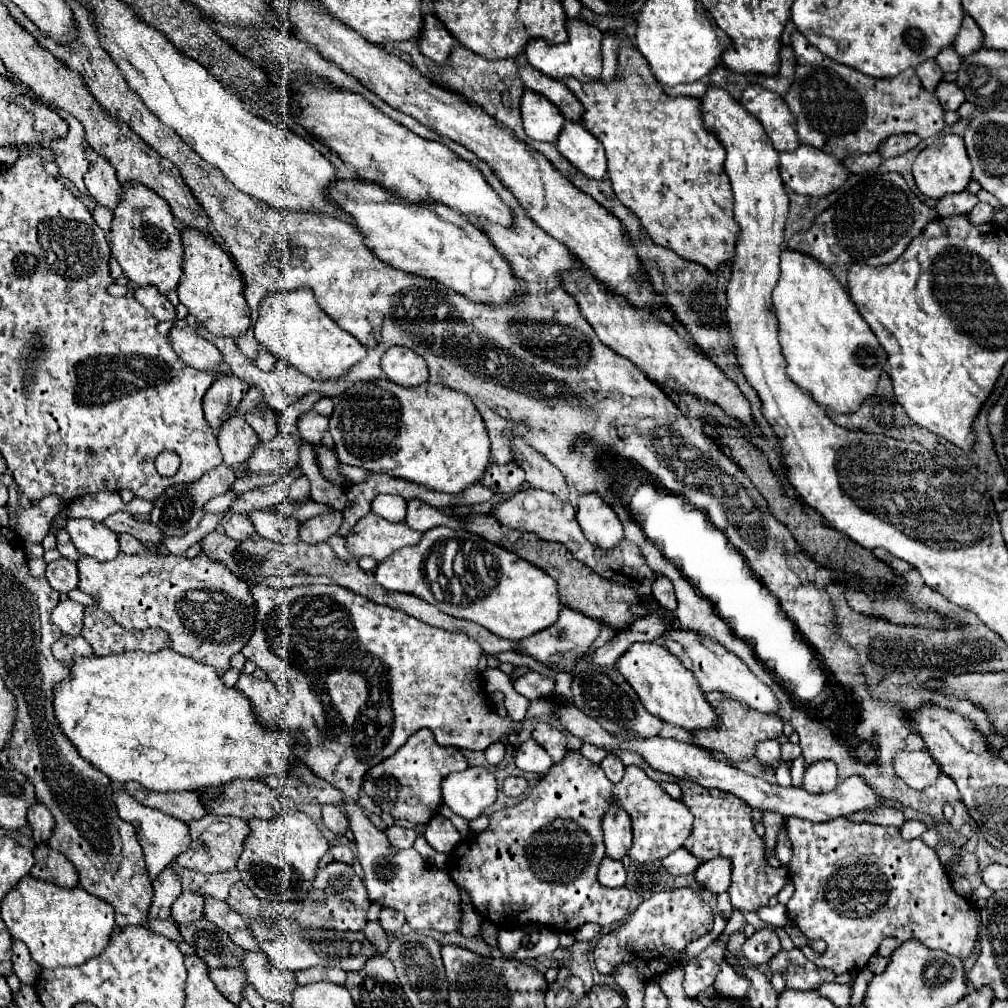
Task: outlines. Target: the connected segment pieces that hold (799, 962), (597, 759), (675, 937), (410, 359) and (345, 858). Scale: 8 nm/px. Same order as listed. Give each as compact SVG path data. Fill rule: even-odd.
M782 950L768 962L772 972L780 972L786 976L786 986L794 990L816 990L824 982L834 982L834 974L826 968L818 968L806 956L794 950Z
M584 744L580 752L594 764L600 764L606 758L606 754L608 754L604 748L598 748L598 746L592 746L592 744Z
M676 888L658 892L644 900L636 912L616 930L598 938L594 948L594 964L600 974L616 974L620 964L632 964L640 980L650 982L674 966L682 966L680 958L692 940L712 930L714 912L702 902L692 888ZM672 926L672 928L670 928ZM654 940L654 942L652 942Z
M392 346L382 356L382 370L400 386L420 386L428 382L428 368L424 358L404 346Z
M338 844L338 846L330 846L330 852L332 852L334 860L338 860L338 862L346 862L346 864L350 864L352 858L354 858L350 846L340 846L340 844Z

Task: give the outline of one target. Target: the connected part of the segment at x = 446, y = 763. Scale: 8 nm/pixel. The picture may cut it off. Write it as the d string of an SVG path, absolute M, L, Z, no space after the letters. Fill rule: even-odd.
M422 728L414 736L410 736L396 754L370 768L362 780L362 788L376 806L392 814L394 818L402 818L412 824L426 824L434 814L438 814L438 808L442 804L440 782L450 772L466 768L468 762L458 748L438 746L432 732L428 728Z

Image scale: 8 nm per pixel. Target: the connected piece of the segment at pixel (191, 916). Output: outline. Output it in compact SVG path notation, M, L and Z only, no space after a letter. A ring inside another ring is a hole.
M186 890L172 904L172 920L180 926L190 926L202 918L202 896L194 890Z

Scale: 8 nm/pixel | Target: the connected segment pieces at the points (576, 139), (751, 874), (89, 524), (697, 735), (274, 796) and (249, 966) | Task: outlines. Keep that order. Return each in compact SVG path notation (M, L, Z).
M568 122L556 144L560 154L584 176L594 180L602 180L606 176L604 146L582 124Z
M678 780L678 786L682 790L684 804L694 814L694 830L684 842L684 848L702 862L716 856L732 860L732 886L728 888L732 906L740 906L740 910L758 910L766 906L768 900L786 884L788 872L786 868L774 868L764 860L764 842L754 832L750 808L726 792L706 790L700 788L700 784L688 784L688 780Z
M70 518L66 522L66 530L80 554L92 556L100 562L112 560L120 554L118 534L104 528L100 522L90 518Z
M706 692L704 694L708 704L714 708L714 712L720 718L720 726L706 728L706 730L694 730L694 744L700 748L708 748L710 752L722 752L732 762L740 762L746 758L752 758L754 746L762 740L774 740L782 734L782 720L774 714L762 714L748 708L744 702L724 694L724 692Z
M232 780L230 784L222 784L218 788L200 788L200 802L202 806L216 816L236 816L242 820L252 820L252 818L262 818L262 820L272 820L284 810L284 800L280 798L278 792L274 792L266 782L262 780Z
M244 950L242 966L246 982L254 986L260 996L280 1004L292 1002L292 992L298 986L292 972L268 964L268 958L262 952L252 952L252 950Z

